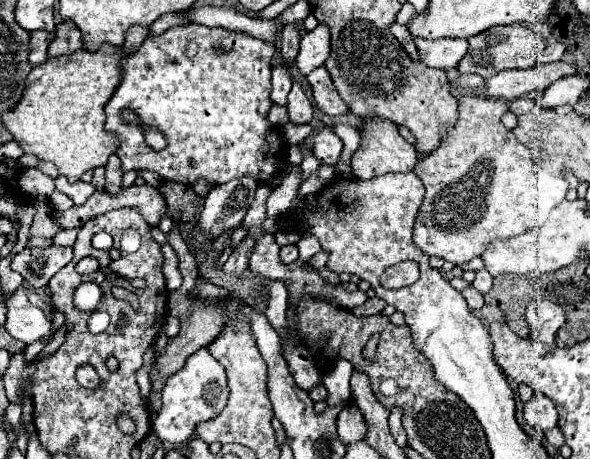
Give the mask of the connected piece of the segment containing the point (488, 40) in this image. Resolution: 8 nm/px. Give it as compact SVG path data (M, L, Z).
M509 24L509 26L495 26L491 30L485 30L483 34L469 38L469 50L459 62L459 72L473 72L483 78L489 78L501 70L507 68L531 68L539 62L539 54L545 50L547 40L541 32L535 32L521 24Z

